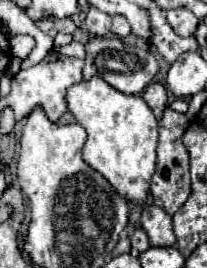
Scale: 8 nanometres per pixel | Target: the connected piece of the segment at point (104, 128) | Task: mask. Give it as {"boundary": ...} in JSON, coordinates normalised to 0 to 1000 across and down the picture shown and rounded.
{"boundary":[[[493,287],[386,302],[329,332],[329,414],[415,481],[425,519],[396,556],[406,601],[464,631],[580,735],[628,757],[696,757],[725,728],[725,675],[754,631],[763,451],[686,354],[638,362],[531,325]]]}

